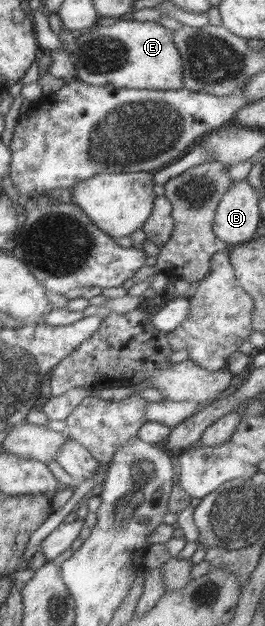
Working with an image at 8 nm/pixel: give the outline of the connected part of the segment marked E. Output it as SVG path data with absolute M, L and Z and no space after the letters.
M117 19L111 26L97 24L91 30L81 32L70 58L75 66L77 78L90 85L111 84L119 88L151 90L179 90L184 87L183 60L173 42L173 30L157 24L156 21L137 22L137 20Z

